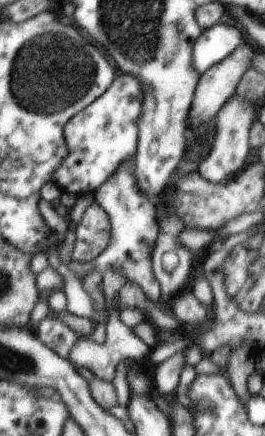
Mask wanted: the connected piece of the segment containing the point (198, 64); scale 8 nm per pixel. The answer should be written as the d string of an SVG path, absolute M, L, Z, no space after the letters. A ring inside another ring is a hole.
M238 23L232 26L219 24L207 29L207 32L203 31L203 38L199 38L195 44L195 68L203 74L205 70L223 62L244 42L244 34Z

